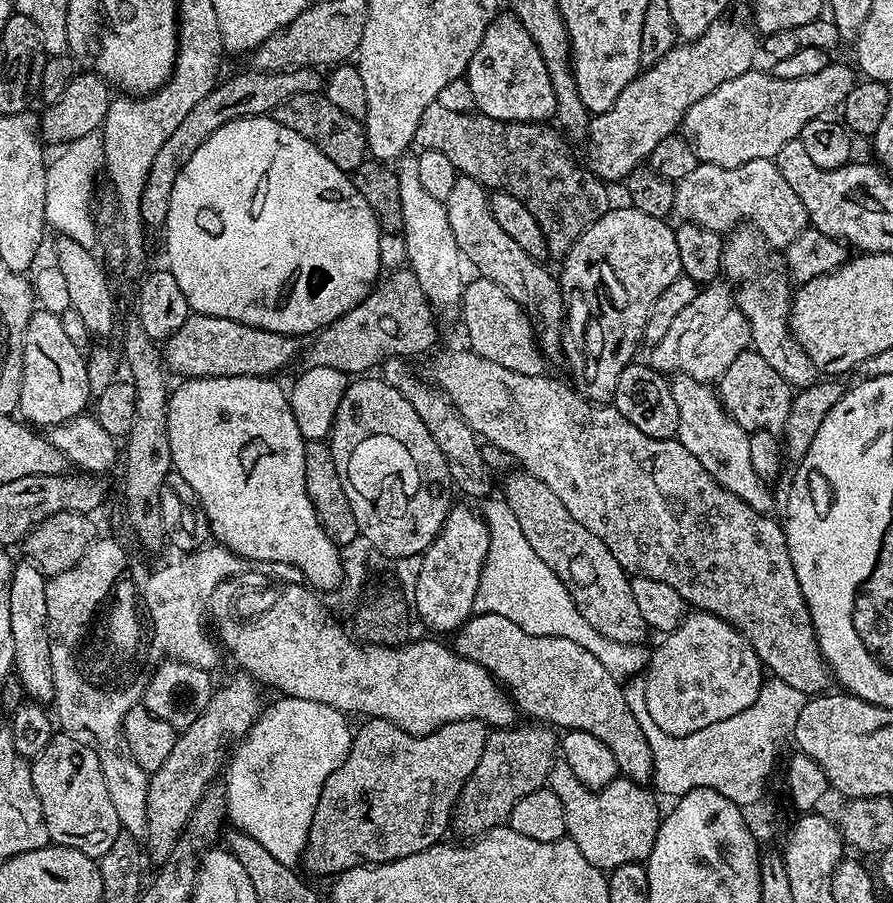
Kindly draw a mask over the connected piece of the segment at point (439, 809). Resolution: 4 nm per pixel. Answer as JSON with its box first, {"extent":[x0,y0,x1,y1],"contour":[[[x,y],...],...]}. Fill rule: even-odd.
{"extent":[302,718,490,878],"contour":[[[368,718],[363,723],[360,729],[355,729],[352,749],[342,766],[322,786],[302,857],[305,873],[335,878],[347,868],[361,867],[362,862],[385,864],[441,843],[445,839],[444,831],[449,831],[458,794],[466,778],[474,774],[490,731],[483,720],[455,720],[425,736],[410,734],[389,720]]]}

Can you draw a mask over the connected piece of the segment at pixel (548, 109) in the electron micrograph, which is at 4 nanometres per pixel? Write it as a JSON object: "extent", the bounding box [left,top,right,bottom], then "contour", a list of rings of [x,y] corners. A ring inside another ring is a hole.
{"extent":[466,14,555,124],"contour":[[[498,14],[492,19],[474,58],[470,58],[466,79],[470,94],[474,94],[475,111],[481,116],[527,124],[542,124],[555,117],[554,86],[546,62],[517,16]]]}

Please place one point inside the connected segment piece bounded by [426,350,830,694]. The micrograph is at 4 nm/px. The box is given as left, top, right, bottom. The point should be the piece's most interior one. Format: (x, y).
(660, 512)

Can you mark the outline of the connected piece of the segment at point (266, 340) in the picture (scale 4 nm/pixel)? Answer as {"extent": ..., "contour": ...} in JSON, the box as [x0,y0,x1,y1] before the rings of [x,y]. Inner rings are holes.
{"extent":[162,315,302,378],"contour":[[[189,315],[178,330],[162,344],[162,359],[180,378],[197,376],[266,376],[273,377],[283,370],[292,359],[299,357],[302,344],[295,336],[278,334],[230,318]]]}

